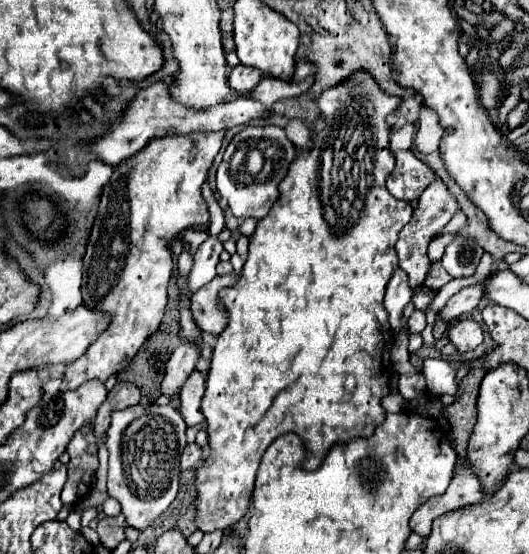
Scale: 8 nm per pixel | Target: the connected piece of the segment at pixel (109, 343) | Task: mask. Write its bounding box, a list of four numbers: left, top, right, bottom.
[63,132,223,390]

